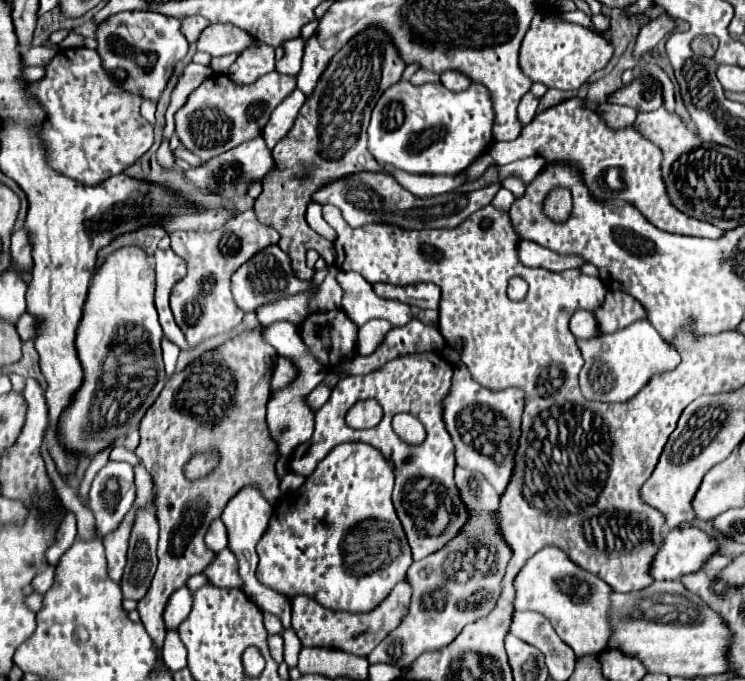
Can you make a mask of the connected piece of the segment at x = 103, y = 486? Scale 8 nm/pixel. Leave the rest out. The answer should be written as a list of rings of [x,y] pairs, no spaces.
[[[108,462],[94,478],[88,508],[96,516],[98,536],[104,540],[120,526],[136,500],[134,470],[126,462]]]

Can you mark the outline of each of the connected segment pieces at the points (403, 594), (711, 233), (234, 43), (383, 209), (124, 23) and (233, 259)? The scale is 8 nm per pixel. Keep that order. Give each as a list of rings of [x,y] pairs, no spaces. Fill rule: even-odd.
[[[402,580],[394,586],[390,596],[376,606],[372,612],[366,614],[348,614],[348,612],[334,612],[320,606],[316,600],[308,596],[294,596],[292,598],[292,628],[296,630],[302,646],[306,648],[336,648],[342,652],[350,652],[354,656],[368,656],[394,628],[400,626],[404,616],[408,614],[412,588],[408,580]]]
[[[578,98],[566,100],[554,108],[548,108],[536,114],[534,120],[524,126],[522,134],[514,142],[494,142],[490,148],[490,156],[500,166],[520,158],[536,156],[536,154],[544,156],[546,162],[576,164],[584,174],[584,182],[588,184],[588,188],[596,198],[626,200],[634,204],[648,218],[648,222],[652,222],[660,230],[684,234],[684,236],[690,234],[700,238],[716,238],[724,234],[724,230],[716,228],[714,224],[684,216],[668,200],[668,192],[664,188],[664,180],[660,172],[662,152],[656,148],[656,144],[650,144],[648,138],[640,136],[640,132],[634,132],[632,126],[624,130],[608,128],[596,112],[578,106]],[[610,170],[618,170],[618,182],[606,180]]]
[[[210,24],[200,34],[196,46],[200,52],[206,52],[210,56],[226,56],[232,52],[240,54],[252,40],[254,38],[248,32],[242,32],[232,24]]]
[[[354,172],[352,176],[344,176],[340,180],[334,180],[332,184],[324,184],[324,188],[316,190],[312,200],[316,200],[318,204],[338,206],[344,214],[344,220],[350,226],[386,222],[386,224],[396,224],[400,228],[422,230],[422,228],[456,228],[472,212],[488,206],[498,190],[500,190],[500,184],[494,184],[494,186],[486,186],[482,190],[474,190],[468,194],[448,192],[448,194],[440,194],[432,198],[418,198],[406,188],[402,188],[396,182],[396,178],[388,172]]]
[[[120,12],[104,20],[96,34],[98,54],[104,62],[104,68],[124,68],[128,72],[124,88],[150,100],[160,98],[176,62],[182,60],[188,52],[188,40],[180,32],[180,20],[156,12]]]
[[[246,210],[224,224],[214,232],[174,232],[172,250],[188,264],[188,274],[176,282],[170,294],[170,308],[178,328],[184,332],[190,346],[198,346],[200,342],[230,332],[242,322],[244,312],[236,306],[230,292],[230,276],[250,260],[258,250],[276,244],[280,240],[278,232],[266,224],[262,224],[254,210]]]

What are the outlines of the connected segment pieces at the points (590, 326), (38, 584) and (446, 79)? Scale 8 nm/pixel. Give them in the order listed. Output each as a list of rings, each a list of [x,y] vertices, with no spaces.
[[[576,310],[574,316],[570,318],[570,330],[576,338],[592,338],[598,334],[596,328],[596,320],[592,316],[592,312],[588,310]]]
[[[48,564],[48,566],[32,580],[32,586],[34,586],[36,592],[46,594],[46,592],[52,588],[52,584],[54,584],[54,570],[56,570],[56,566]]]
[[[454,70],[452,72],[442,72],[440,82],[452,92],[462,92],[472,84],[472,80],[468,80],[468,76],[464,76],[462,72],[454,72]]]

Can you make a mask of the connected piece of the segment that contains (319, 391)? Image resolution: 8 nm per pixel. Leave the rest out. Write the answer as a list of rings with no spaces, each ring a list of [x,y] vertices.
[[[318,386],[318,388],[314,388],[314,392],[308,396],[308,404],[314,408],[314,410],[318,410],[320,406],[324,406],[324,402],[330,398],[330,394],[332,394],[332,388],[328,386],[328,390],[324,388],[324,386]]]

